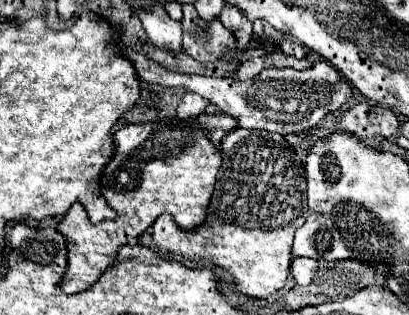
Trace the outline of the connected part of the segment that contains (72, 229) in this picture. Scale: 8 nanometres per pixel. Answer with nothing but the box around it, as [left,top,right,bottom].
[59,117,221,293]

